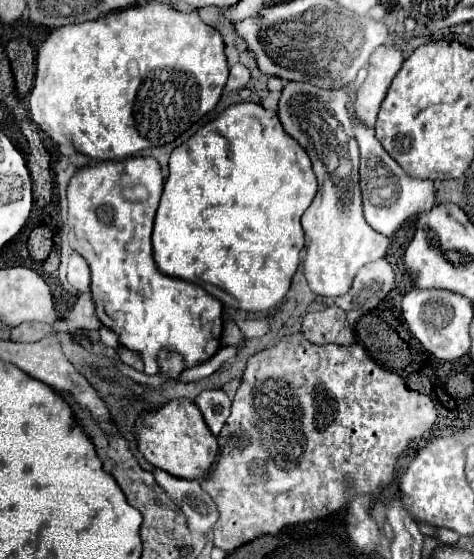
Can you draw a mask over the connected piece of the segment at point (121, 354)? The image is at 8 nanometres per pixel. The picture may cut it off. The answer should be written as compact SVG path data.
M118 346L118 348L116 348L116 356L118 356L124 364L134 366L136 370L142 370L142 368L144 368L144 366L142 366L142 358L140 358L140 354L130 352L130 350L124 348L124 346Z

